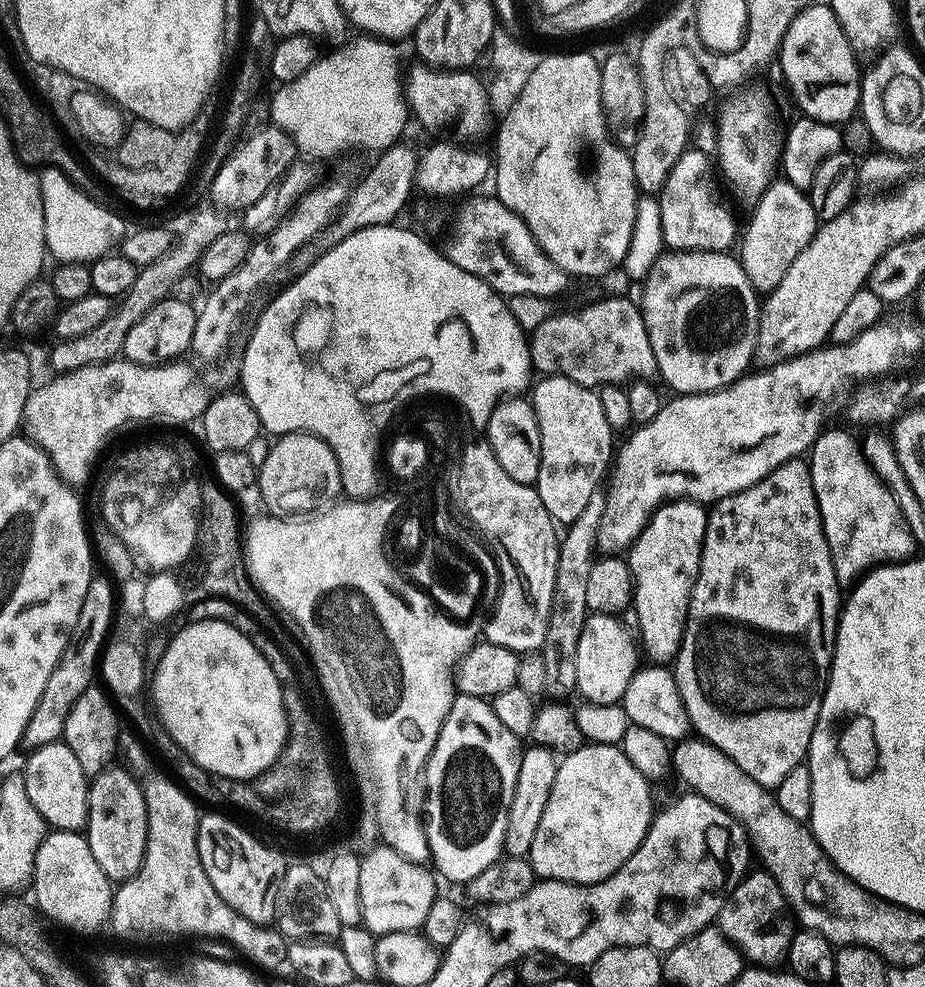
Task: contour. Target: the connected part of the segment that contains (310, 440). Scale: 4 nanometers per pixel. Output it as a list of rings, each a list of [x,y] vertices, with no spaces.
[[[285,432],[273,440],[276,441],[269,446],[264,461],[258,464],[258,489],[269,513],[291,513],[299,509],[296,507],[303,496],[325,496],[332,502],[341,495],[338,462],[325,440],[312,432]]]

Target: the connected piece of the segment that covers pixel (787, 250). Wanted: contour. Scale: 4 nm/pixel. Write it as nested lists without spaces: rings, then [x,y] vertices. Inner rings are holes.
[[[777,179],[764,191],[764,196],[751,213],[753,216],[748,229],[745,232],[743,229],[738,259],[746,278],[757,293],[767,294],[776,289],[778,282],[782,282],[786,270],[790,270],[794,258],[798,258],[798,254],[806,250],[813,234],[816,233],[818,208],[804,196],[807,195],[787,180]]]

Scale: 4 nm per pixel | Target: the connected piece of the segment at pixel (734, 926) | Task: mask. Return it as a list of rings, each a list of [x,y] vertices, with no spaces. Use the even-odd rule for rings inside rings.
[[[763,870],[752,872],[736,889],[727,893],[721,903],[718,917],[720,932],[736,947],[741,957],[748,962],[759,962],[764,966],[776,966],[785,959],[792,937],[798,928],[788,906],[788,899],[782,894],[778,882]]]

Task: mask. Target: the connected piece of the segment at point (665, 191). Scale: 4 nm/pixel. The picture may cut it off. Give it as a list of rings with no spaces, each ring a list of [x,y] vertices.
[[[685,150],[677,156],[674,166],[664,179],[664,187],[660,189],[658,199],[665,245],[711,246],[716,250],[728,250],[731,249],[732,239],[733,244],[737,239],[738,228],[736,232],[735,222],[724,213],[724,208],[720,205],[720,196],[716,193],[714,164],[709,160],[700,152]]]

